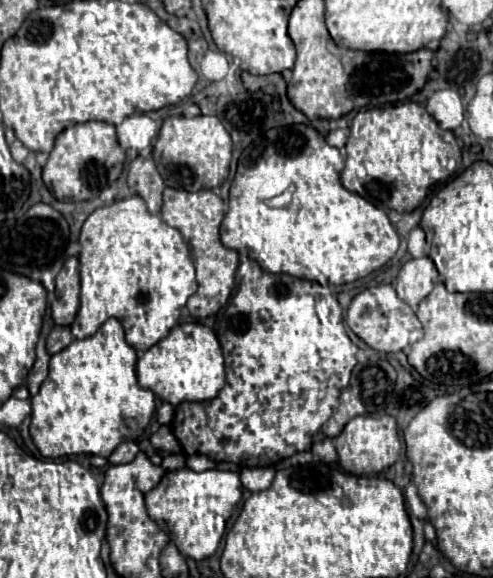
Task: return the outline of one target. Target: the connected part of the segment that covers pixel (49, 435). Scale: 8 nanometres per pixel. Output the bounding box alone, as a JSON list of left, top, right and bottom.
[29,318,155,458]

